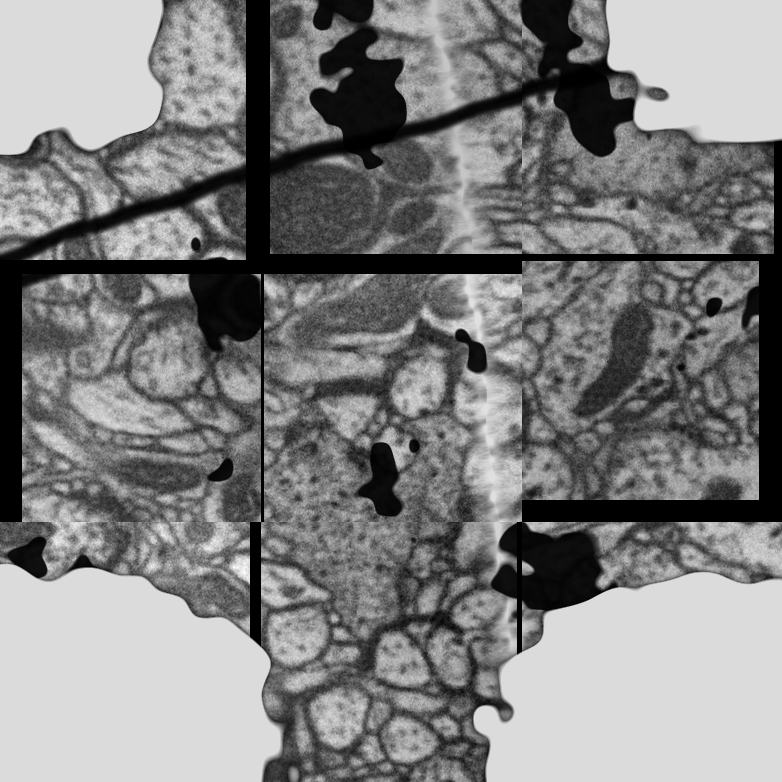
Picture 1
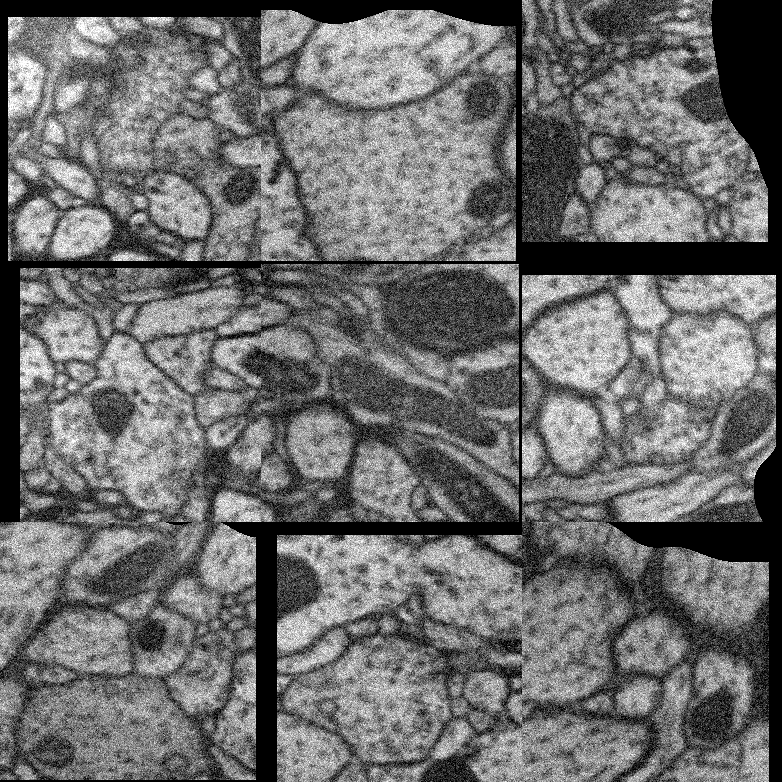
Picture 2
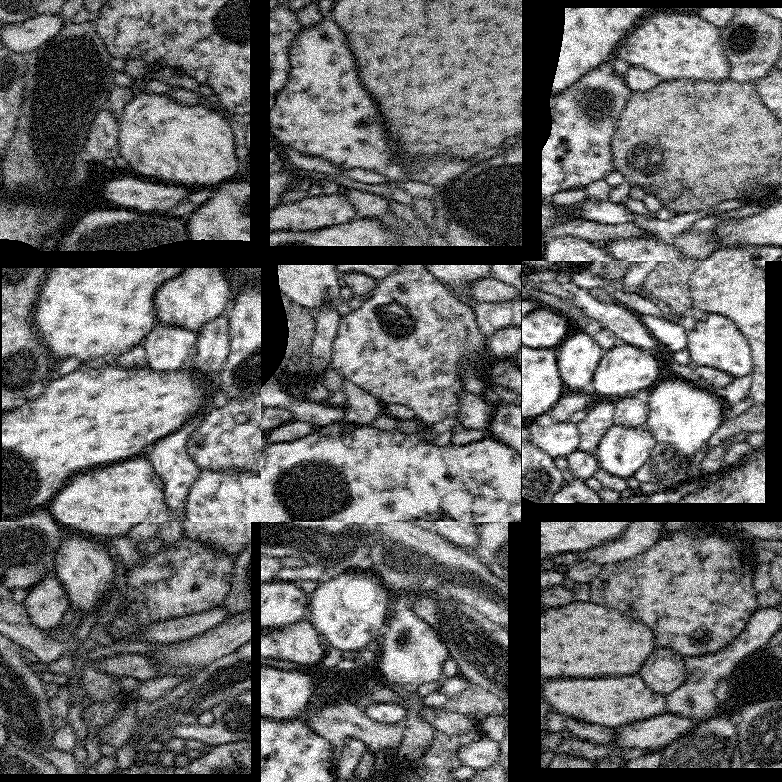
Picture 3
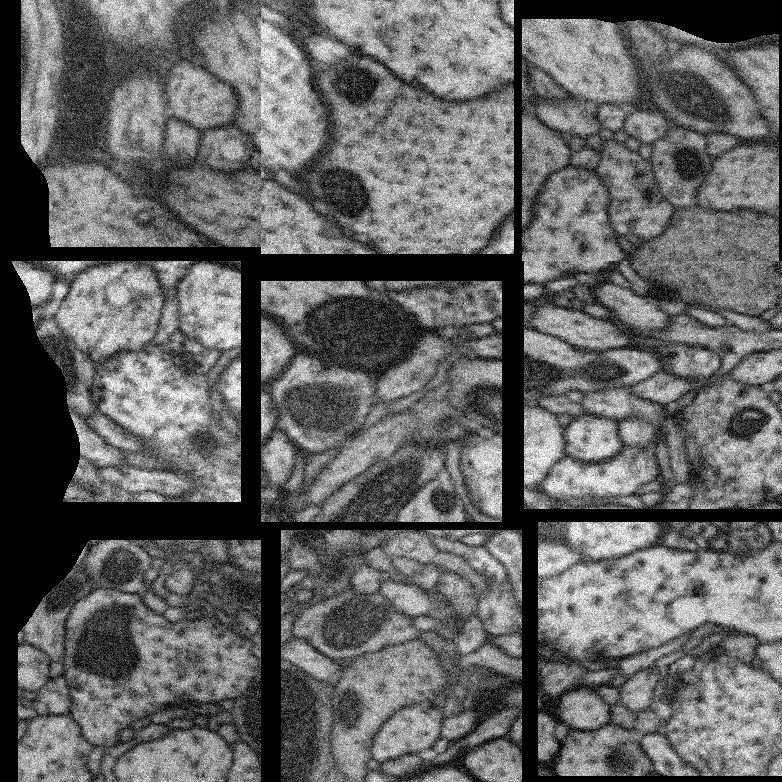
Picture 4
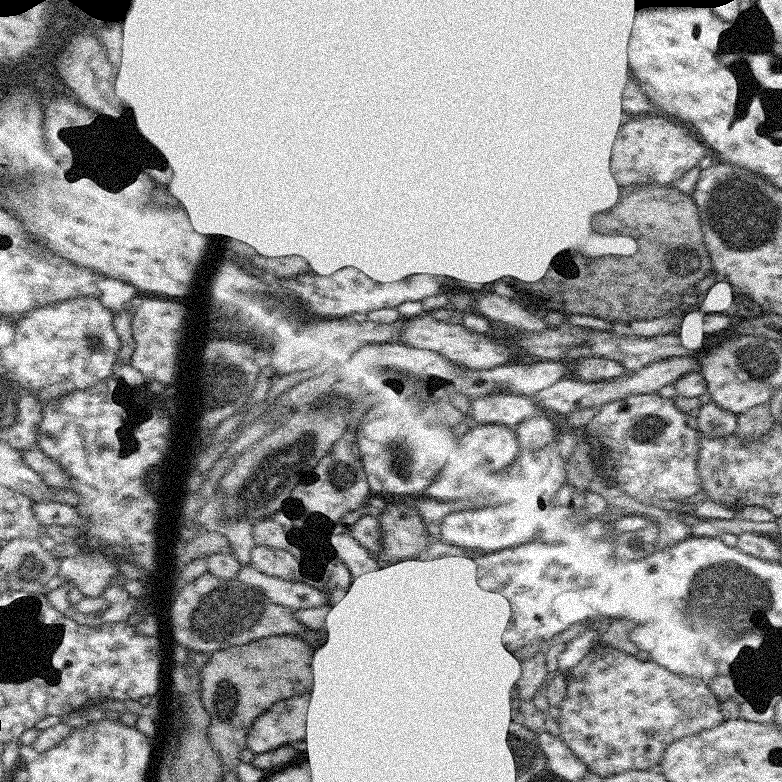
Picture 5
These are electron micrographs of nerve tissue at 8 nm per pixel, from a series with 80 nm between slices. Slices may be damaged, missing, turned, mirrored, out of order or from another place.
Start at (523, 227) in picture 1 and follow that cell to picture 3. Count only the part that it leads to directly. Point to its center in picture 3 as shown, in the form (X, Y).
(312, 214)

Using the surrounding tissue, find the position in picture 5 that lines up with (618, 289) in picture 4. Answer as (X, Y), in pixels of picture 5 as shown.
(506, 301)

